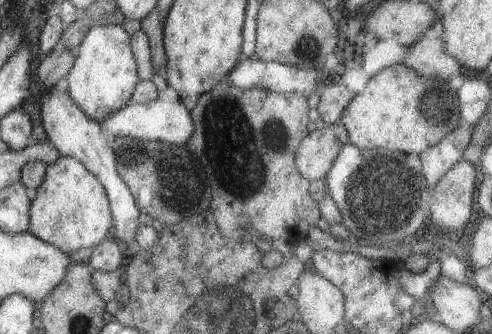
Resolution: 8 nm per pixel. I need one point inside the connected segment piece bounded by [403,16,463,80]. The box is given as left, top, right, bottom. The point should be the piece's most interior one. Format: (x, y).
(428, 57)

